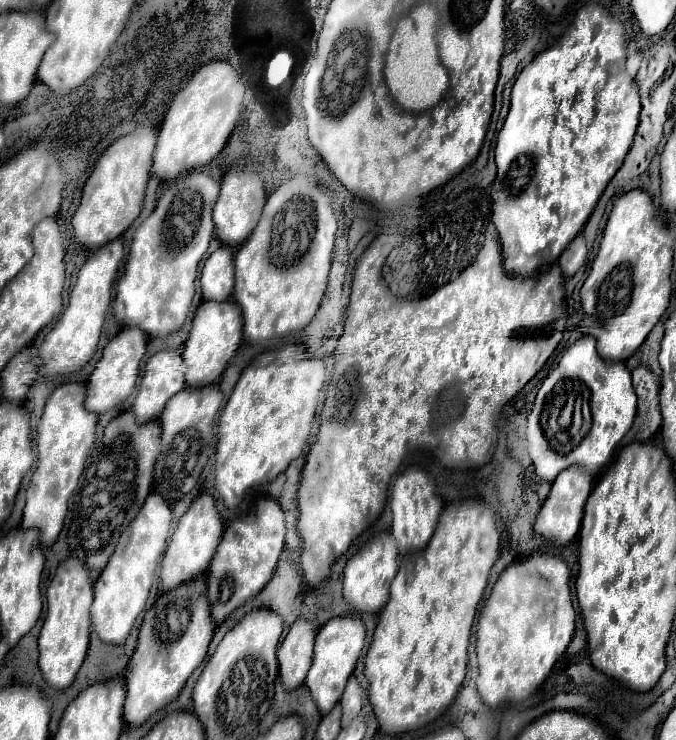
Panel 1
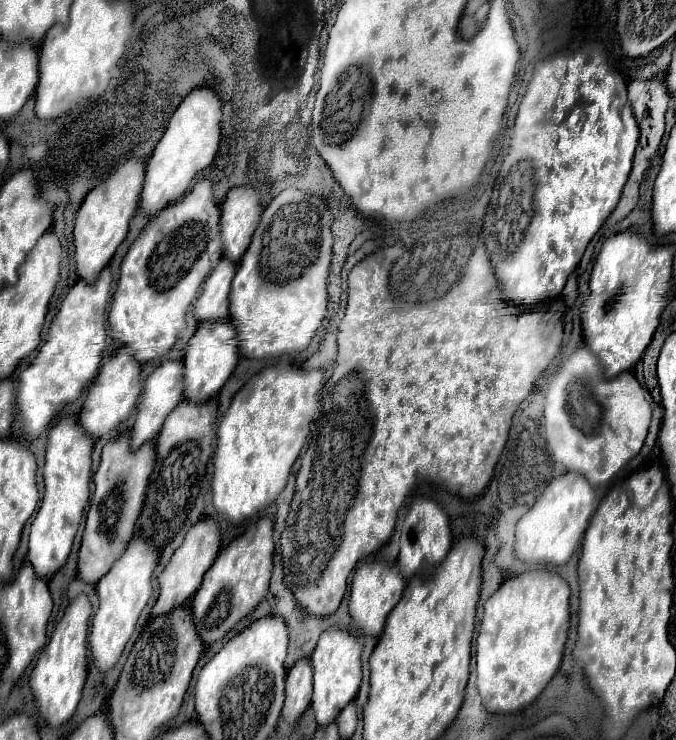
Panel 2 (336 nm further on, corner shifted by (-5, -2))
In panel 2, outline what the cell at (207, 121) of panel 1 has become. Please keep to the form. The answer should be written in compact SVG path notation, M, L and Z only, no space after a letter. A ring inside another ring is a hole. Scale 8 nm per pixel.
M198 87L190 91L186 99L178 105L146 165L146 183L140 195L140 209L146 215L156 215L170 203L178 201L190 187L196 173L212 165L222 139L220 117L222 101L210 87Z

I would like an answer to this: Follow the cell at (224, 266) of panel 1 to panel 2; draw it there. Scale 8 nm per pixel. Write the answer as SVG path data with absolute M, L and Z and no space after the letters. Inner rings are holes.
M220 259L194 303L194 317L198 321L218 321L228 317L228 293L234 275L236 265L230 259Z

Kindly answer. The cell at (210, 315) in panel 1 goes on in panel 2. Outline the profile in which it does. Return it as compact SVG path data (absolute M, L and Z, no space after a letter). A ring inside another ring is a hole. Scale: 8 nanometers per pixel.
M208 321L200 323L194 337L188 341L188 351L184 357L184 383L186 383L186 399L190 401L206 401L220 393L230 373L238 363L238 341L236 327L230 321Z

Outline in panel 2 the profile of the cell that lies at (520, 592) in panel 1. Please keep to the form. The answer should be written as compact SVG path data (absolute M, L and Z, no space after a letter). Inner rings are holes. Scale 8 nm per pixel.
M526 571L506 579L500 589L484 603L484 617L476 641L476 685L486 711L512 713L530 705L554 677L560 667L568 627L570 627L570 589L568 583L552 571Z

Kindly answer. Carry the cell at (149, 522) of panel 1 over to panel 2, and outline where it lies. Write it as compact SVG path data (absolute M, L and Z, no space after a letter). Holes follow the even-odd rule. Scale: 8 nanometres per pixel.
M136 535L130 543L124 555L112 565L112 569L98 581L96 591L100 599L98 613L92 619L90 627L90 649L96 661L96 667L100 671L108 671L116 665L120 659L134 625L146 607L150 595L152 595L152 573L158 567L160 551L158 545L152 539L146 539L144 535Z

